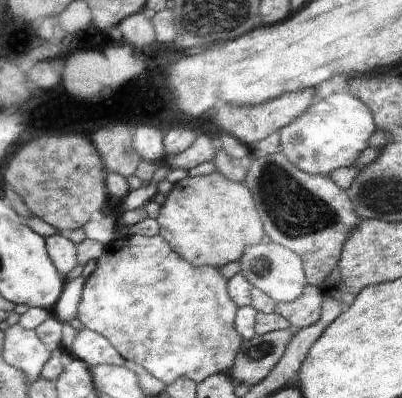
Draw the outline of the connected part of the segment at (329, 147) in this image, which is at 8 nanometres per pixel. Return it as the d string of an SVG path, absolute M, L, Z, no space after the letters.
M341 91L325 97L317 103L317 107L313 105L307 114L297 117L277 132L284 143L281 152L291 163L309 175L330 175L335 169L351 167L368 148L369 137L376 130L369 107L352 92Z

